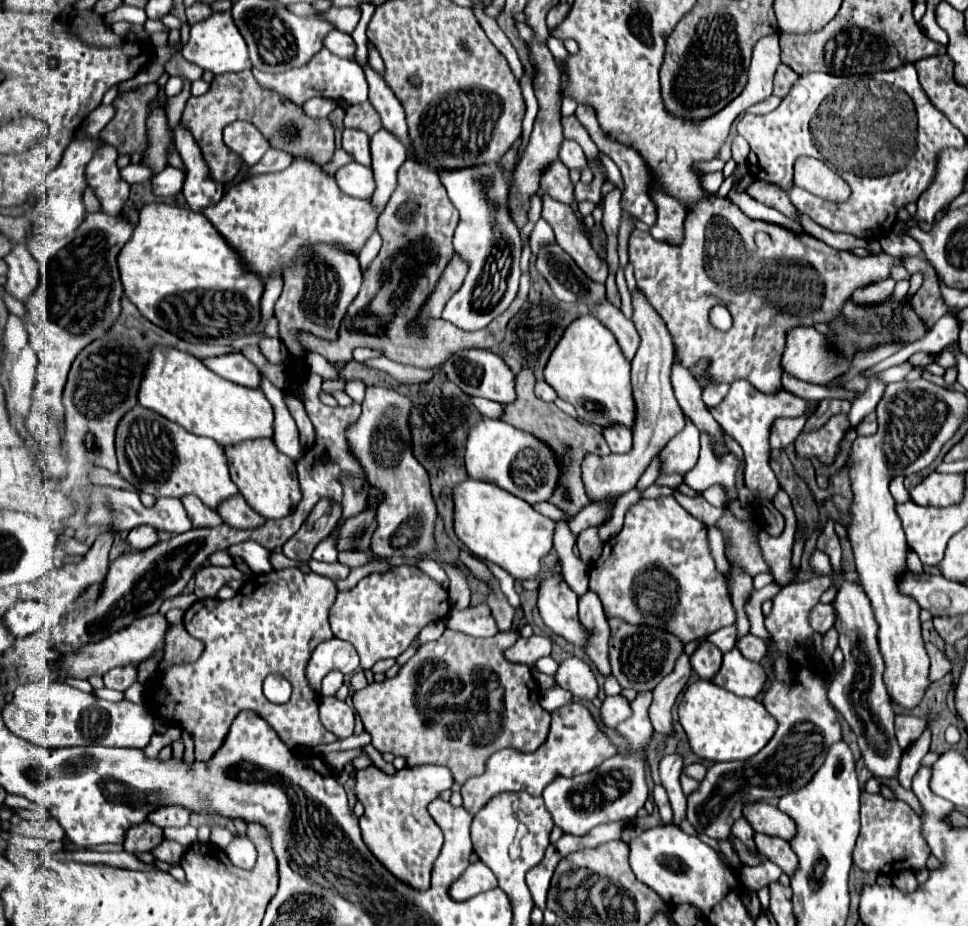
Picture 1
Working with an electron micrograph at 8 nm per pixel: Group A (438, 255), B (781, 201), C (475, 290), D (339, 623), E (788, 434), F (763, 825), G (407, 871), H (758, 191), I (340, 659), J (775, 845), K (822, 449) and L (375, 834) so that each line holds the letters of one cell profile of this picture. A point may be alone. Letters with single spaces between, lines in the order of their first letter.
A
B H
C
D
E
F
G L
I
J
K

